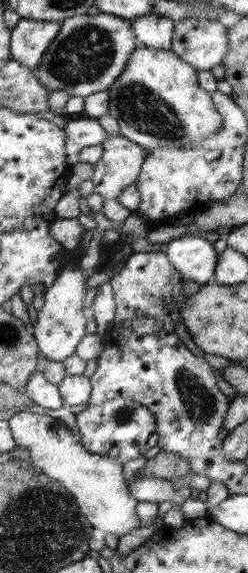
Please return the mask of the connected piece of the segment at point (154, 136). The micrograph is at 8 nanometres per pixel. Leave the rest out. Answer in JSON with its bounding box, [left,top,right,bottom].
[108,45,222,149]

